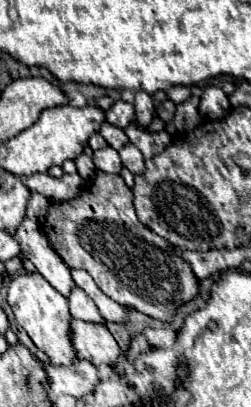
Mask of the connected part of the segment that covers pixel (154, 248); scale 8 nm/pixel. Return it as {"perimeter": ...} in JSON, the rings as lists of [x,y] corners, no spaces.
{"perimeter":[[[98,170],[96,180],[80,196],[68,202],[50,204],[44,230],[52,248],[68,268],[86,270],[106,296],[126,308],[144,312],[150,318],[170,322],[174,312],[198,294],[198,278],[194,276],[190,264],[182,260],[180,252],[168,240],[146,228],[138,220],[132,202],[132,190],[126,186],[120,174],[106,174]]]}

